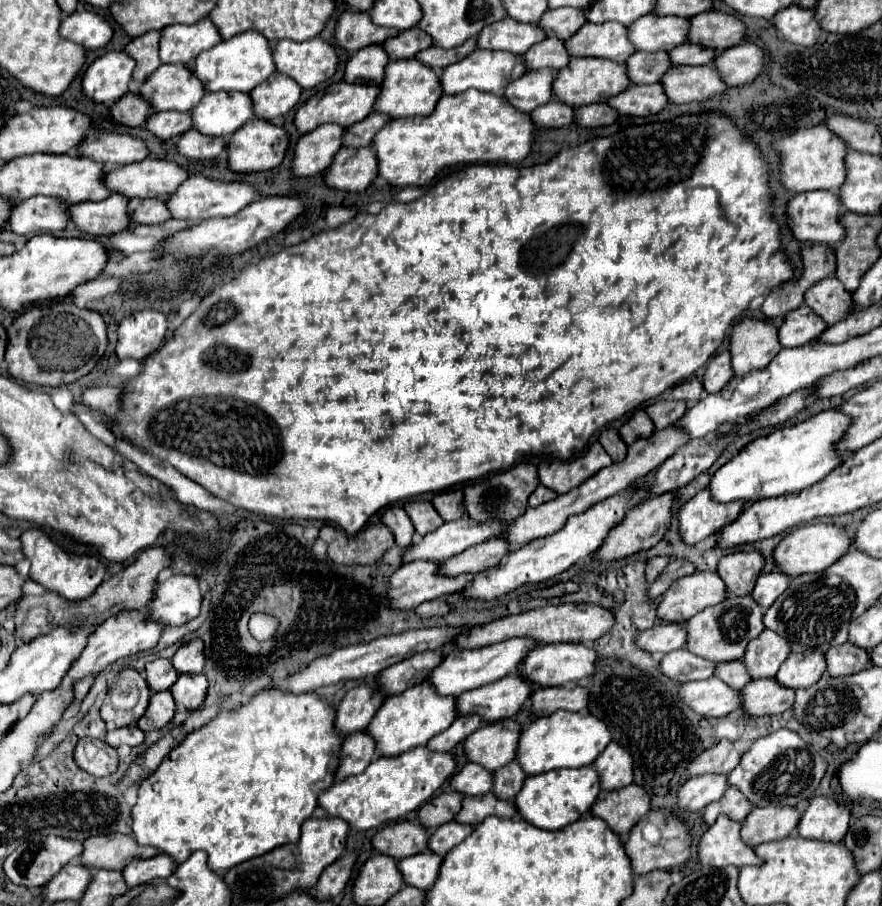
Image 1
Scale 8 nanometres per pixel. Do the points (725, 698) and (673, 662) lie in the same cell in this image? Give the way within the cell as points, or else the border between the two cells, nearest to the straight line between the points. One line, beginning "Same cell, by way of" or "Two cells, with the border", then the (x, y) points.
Two cells, with the border (678, 685), (684, 684), (685, 682), (692, 682), (695, 680), (704, 680), (710, 678), (711, 676), (714, 676)

